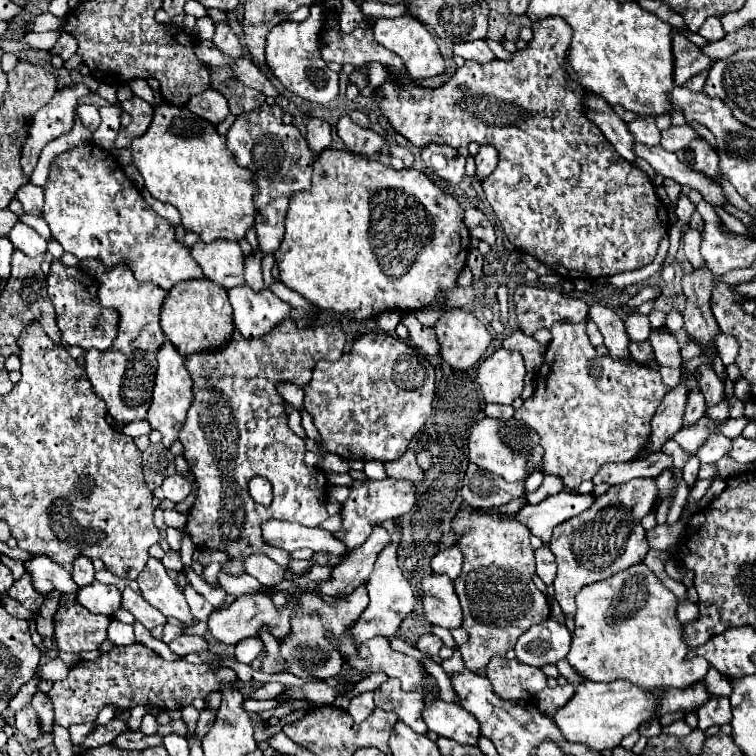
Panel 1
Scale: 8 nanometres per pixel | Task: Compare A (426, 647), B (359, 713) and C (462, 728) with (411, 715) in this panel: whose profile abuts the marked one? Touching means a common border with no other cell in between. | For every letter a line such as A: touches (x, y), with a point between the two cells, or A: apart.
A: apart
B: touches (373, 699)
C: touches (422, 717)

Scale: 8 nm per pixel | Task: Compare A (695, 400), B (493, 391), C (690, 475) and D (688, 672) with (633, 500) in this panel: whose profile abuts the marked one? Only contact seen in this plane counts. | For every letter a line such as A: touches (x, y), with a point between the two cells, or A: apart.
A: apart
B: apart
C: apart
D: touches (597, 581)

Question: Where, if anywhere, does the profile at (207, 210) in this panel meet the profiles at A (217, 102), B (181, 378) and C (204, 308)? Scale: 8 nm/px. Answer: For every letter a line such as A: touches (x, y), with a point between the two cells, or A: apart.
A: touches (200, 116)
B: apart
C: apart

